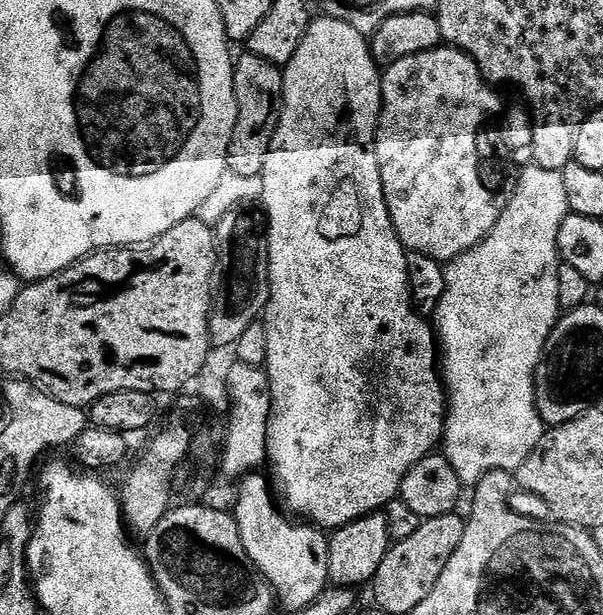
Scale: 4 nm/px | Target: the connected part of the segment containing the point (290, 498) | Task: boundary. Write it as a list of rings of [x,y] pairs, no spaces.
[[[331,16],[323,17],[313,17],[312,23],[306,28],[306,36],[302,36],[302,44],[298,44],[298,52],[294,52],[294,60],[290,60],[290,64],[283,67],[284,106],[280,110],[280,123],[274,132],[274,140],[270,144],[270,152],[266,152],[264,171],[260,173],[260,179],[262,180],[260,198],[262,199],[262,209],[268,219],[268,279],[270,280],[270,300],[267,308],[264,309],[262,321],[266,328],[266,352],[268,353],[266,373],[269,380],[269,390],[272,393],[272,411],[269,414],[266,462],[269,467],[272,465],[273,475],[271,474],[271,477],[273,479],[275,479],[274,477],[277,478],[277,482],[274,482],[275,493],[278,495],[283,509],[289,515],[295,516],[300,520],[307,520],[311,525],[325,532],[335,532],[354,520],[364,518],[367,514],[383,511],[384,507],[399,495],[400,485],[406,476],[406,472],[410,472],[410,468],[414,468],[414,464],[418,464],[418,460],[428,457],[441,445],[446,417],[446,391],[442,381],[442,370],[438,365],[438,339],[433,327],[429,323],[427,326],[424,323],[427,321],[417,314],[415,308],[412,307],[412,293],[408,287],[408,254],[394,232],[392,221],[390,220],[390,212],[386,208],[386,200],[382,192],[382,176],[380,175],[378,156],[376,155],[376,131],[380,128],[380,112],[382,109],[382,88],[380,87],[382,70],[374,60],[372,47],[367,37],[364,37],[342,19]]]

